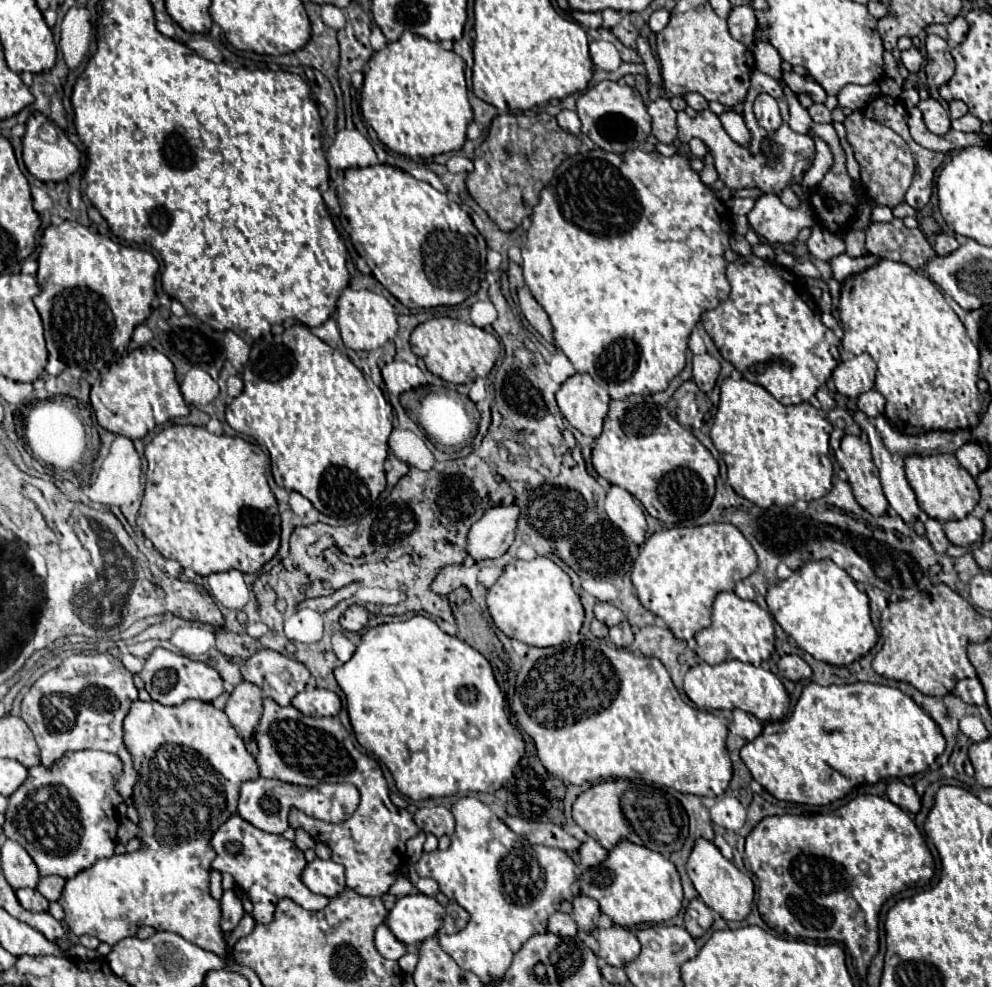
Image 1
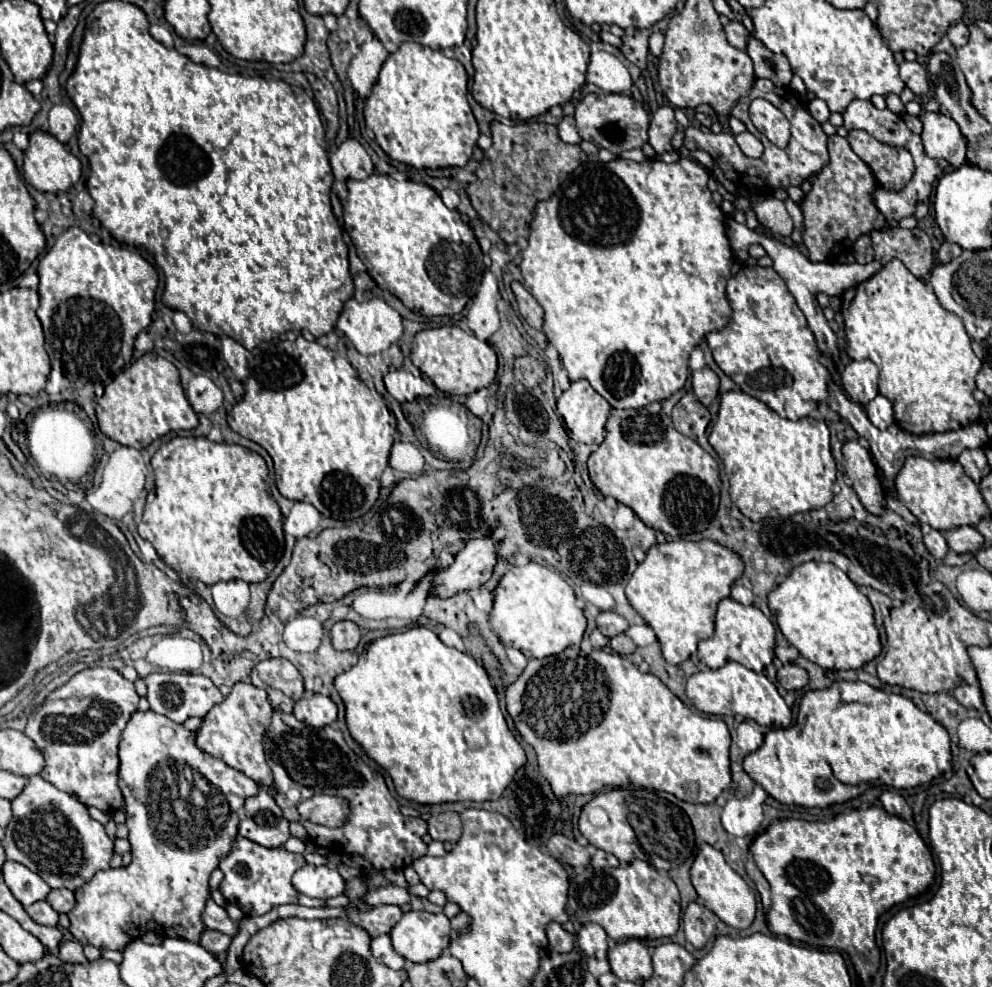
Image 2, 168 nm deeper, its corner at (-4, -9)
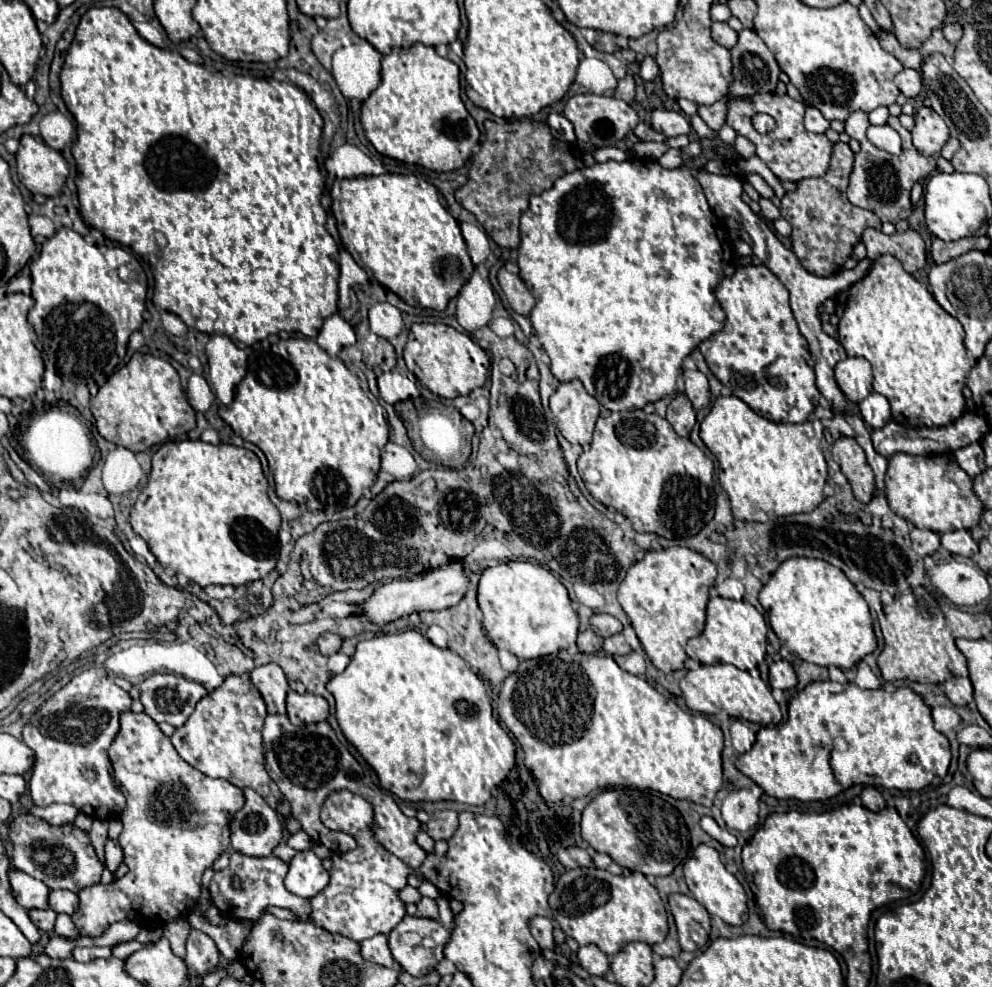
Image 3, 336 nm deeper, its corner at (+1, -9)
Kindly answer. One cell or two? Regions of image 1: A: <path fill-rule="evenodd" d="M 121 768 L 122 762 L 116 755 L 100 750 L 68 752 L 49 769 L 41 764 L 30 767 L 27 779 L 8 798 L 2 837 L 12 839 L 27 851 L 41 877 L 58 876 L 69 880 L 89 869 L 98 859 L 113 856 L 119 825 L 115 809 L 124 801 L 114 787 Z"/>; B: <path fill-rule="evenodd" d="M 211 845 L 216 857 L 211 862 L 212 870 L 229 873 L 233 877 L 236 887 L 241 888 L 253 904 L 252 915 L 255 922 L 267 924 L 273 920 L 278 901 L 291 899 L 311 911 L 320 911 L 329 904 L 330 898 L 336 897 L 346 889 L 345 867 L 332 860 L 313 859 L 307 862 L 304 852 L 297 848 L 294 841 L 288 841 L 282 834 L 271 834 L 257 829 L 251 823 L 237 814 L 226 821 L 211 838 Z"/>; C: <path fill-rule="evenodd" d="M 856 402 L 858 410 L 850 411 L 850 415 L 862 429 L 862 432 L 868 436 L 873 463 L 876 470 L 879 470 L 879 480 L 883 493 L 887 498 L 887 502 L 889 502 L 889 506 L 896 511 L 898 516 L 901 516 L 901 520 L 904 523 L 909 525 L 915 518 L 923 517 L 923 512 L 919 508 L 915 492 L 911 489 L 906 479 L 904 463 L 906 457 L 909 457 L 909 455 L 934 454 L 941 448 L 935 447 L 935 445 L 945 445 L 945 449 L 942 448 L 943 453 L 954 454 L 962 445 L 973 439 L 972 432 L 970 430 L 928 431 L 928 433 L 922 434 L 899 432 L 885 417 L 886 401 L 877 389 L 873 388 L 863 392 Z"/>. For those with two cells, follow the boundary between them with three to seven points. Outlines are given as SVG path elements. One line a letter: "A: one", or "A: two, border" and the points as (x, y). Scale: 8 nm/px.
A: one
B: two, border (307, 862), (300, 872), (300, 880), (310, 890), (324, 894), (329, 898)
C: two, border (857, 410), (862, 410), (868, 416), (883, 414)

